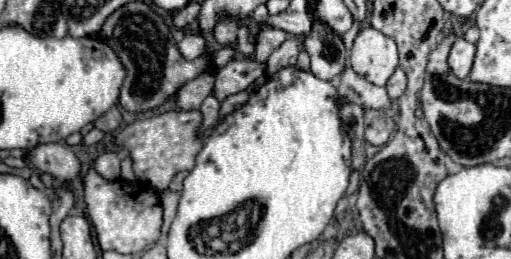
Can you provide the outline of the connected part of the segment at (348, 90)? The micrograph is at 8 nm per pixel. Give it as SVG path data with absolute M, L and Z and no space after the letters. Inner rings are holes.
M346 66L340 74L340 98L344 102L356 102L362 108L382 108L388 110L392 100L388 98L384 88L378 88L358 76L350 66Z

